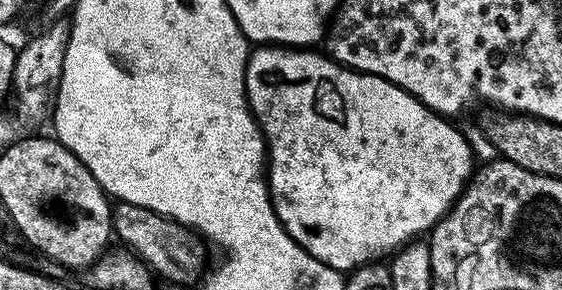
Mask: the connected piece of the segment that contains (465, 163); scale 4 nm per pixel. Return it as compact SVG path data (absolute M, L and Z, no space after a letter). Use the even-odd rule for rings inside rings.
M264 45L250 50L247 59L247 102L263 132L263 140L267 143L267 167L265 176L267 190L271 193L271 202L275 208L277 219L285 227L285 231L306 253L313 255L330 269L350 271L362 265L382 262L399 252L404 245L416 240L420 235L430 234L436 223L455 206L456 199L463 194L467 182L473 176L473 154L471 144L467 142L464 130L454 129L448 118L425 107L413 94L405 92L401 87L381 79L377 75L359 73L349 69L322 52L311 53L307 47L280 47Z

